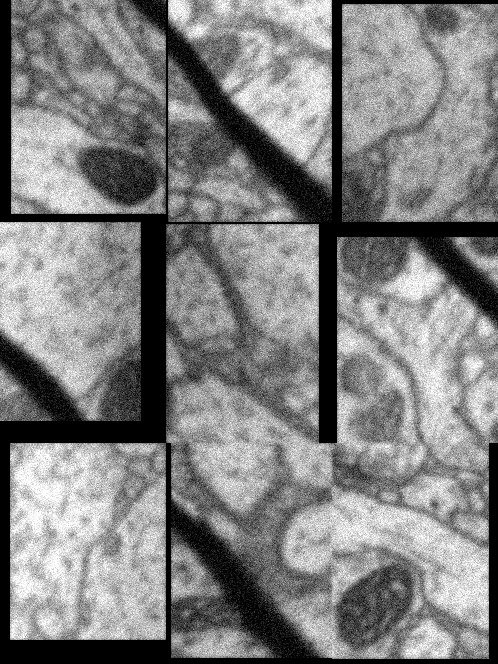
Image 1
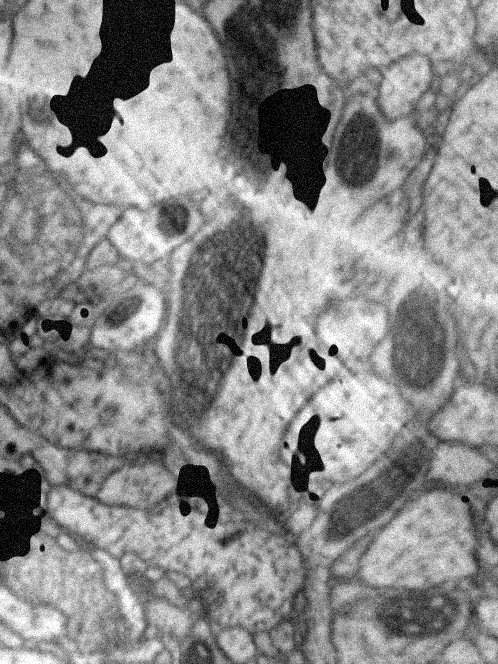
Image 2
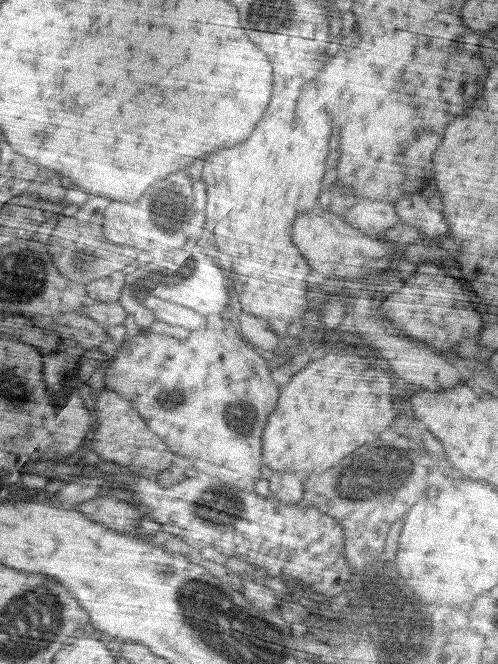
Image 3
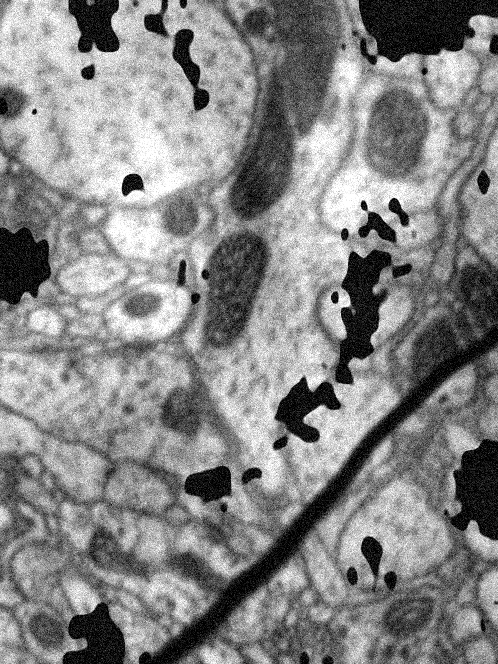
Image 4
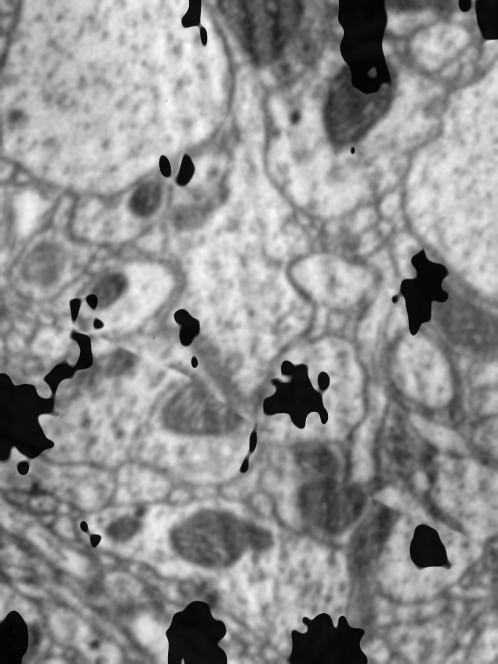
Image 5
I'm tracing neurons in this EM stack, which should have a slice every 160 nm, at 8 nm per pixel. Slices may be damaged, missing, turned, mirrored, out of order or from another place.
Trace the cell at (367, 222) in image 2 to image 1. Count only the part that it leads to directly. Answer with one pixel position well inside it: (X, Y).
(14, 628)

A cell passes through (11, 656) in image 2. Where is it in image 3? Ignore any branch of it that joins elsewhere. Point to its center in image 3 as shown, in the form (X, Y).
(86, 663)

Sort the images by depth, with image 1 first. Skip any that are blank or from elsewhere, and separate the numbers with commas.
1, 3, 5, 4, 2

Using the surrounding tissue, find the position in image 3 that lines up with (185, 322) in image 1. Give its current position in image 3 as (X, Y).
(418, 311)

